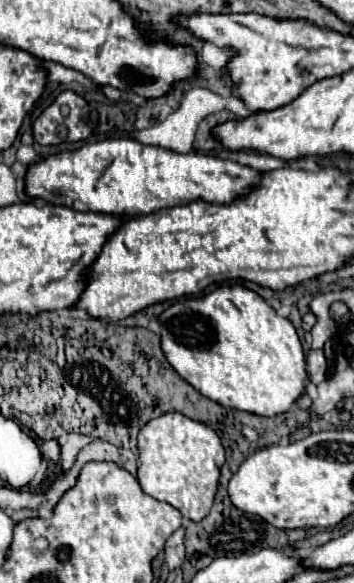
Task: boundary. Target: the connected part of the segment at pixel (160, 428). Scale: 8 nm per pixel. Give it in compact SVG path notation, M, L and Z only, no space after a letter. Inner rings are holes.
M166 413L150 421L138 435L140 467L138 483L150 497L170 503L184 519L202 521L214 503L218 491L220 469L224 465L224 449L220 437L206 425L190 421L182 413Z

